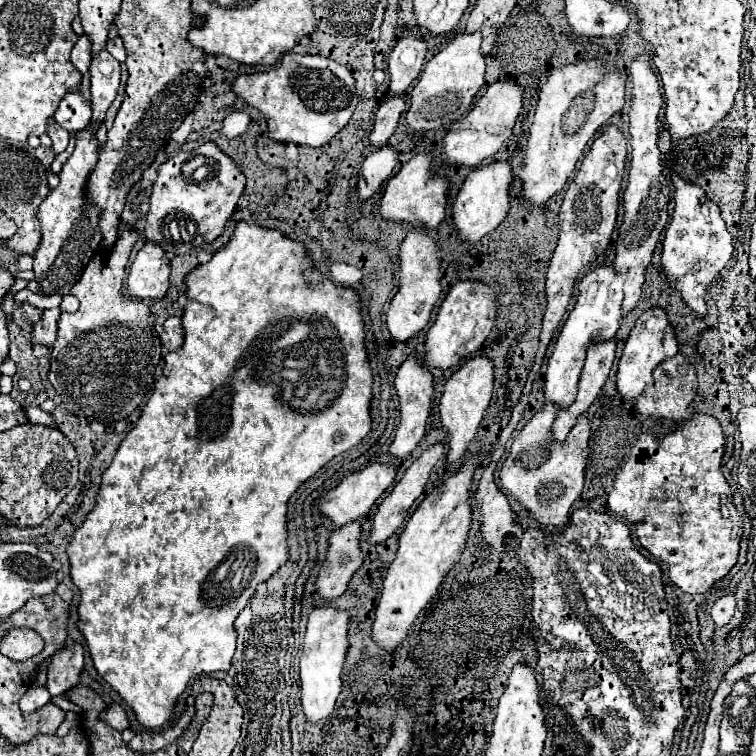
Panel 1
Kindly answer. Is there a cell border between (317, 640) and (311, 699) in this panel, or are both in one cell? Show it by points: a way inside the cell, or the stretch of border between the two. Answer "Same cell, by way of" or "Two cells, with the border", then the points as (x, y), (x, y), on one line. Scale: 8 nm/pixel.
Same cell, by way of (311, 681)

